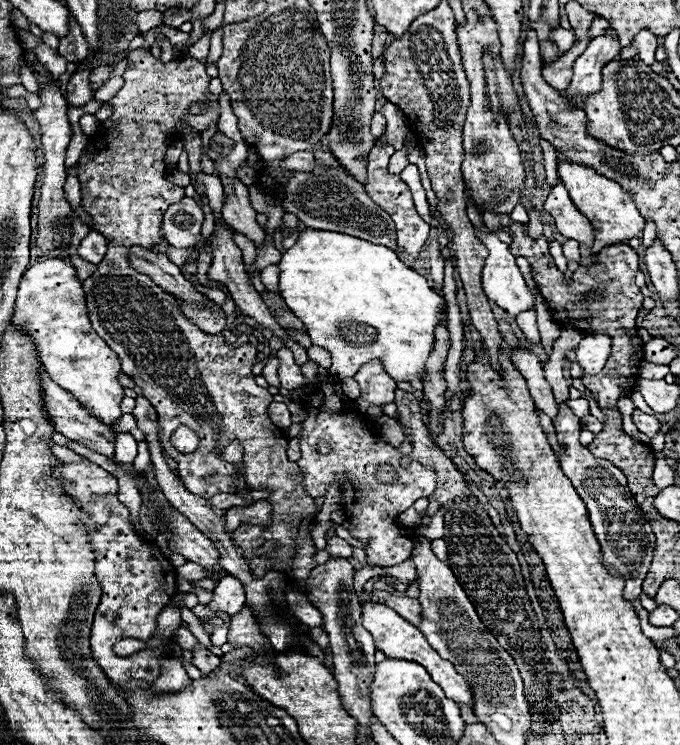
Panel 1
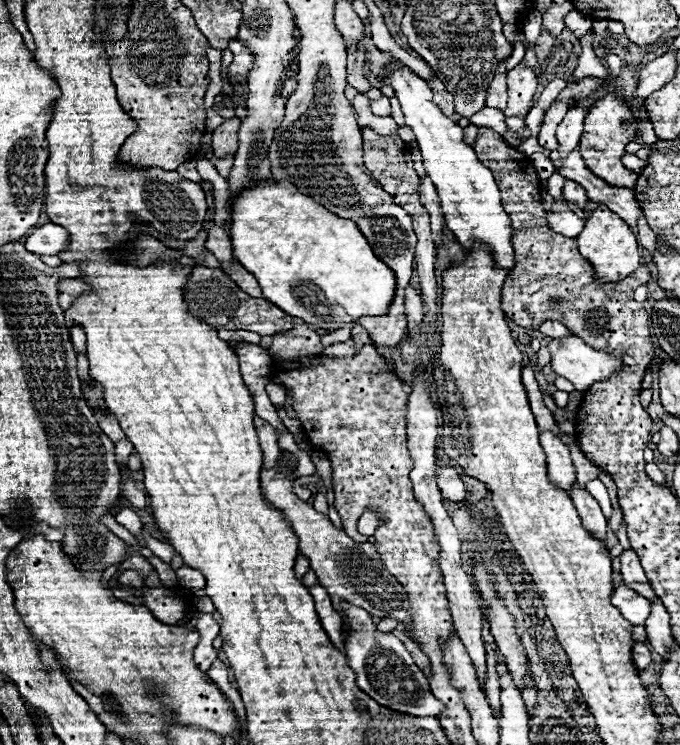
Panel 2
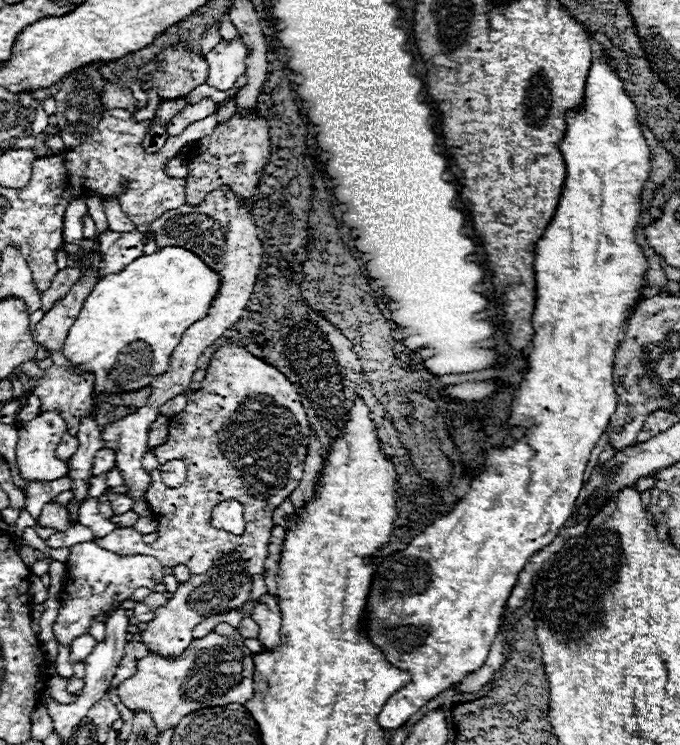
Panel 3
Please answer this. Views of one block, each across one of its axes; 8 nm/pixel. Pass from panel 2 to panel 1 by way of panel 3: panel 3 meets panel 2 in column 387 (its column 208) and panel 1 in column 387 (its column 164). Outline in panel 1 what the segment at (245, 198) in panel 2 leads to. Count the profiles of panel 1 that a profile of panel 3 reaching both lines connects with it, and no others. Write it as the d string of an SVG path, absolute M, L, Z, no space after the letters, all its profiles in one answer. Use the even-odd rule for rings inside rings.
M304 228L296 244L284 252L278 268L280 296L304 322L312 344L322 346L332 354L332 376L340 380L352 378L362 364L380 358L386 372L398 382L410 384L416 378L424 378L426 358L434 346L434 330L442 322L440 308L444 298L428 286L424 276L420 276L414 268L408 268L394 250L342 232Z

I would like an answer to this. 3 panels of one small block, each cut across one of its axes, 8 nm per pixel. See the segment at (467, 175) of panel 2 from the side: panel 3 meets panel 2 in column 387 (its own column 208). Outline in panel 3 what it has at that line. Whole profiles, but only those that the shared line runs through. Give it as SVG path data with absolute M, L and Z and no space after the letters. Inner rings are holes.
M240 36L234 40L222 40L212 52L204 56L204 60L208 62L206 84L218 90L230 90L236 78L246 72L248 52L250 50Z

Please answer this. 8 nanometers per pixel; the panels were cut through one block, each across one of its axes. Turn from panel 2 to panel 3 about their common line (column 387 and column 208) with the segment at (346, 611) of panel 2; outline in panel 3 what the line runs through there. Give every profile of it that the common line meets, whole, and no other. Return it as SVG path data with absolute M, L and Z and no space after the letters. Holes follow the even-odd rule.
M216 632L194 640L178 660L170 662L162 656L150 654L138 662L138 672L118 686L122 704L130 710L146 710L160 728L176 726L182 716L200 708L246 704L254 696L254 660L242 638L226 638ZM228 648L228 650L218 650Z

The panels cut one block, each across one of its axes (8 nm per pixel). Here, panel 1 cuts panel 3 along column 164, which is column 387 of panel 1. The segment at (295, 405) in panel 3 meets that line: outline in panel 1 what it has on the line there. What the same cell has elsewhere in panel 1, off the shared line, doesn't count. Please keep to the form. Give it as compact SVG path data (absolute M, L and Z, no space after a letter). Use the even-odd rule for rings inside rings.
M290 348L278 350L278 376L282 382L282 388L288 390L306 390L306 410L308 416L302 422L300 430L300 450L302 458L298 460L298 466L304 474L304 490L308 496L318 498L326 496L330 484L338 484L342 494L342 510L346 514L346 520L350 522L350 534L366 542L366 556L368 564L374 566L396 566L402 564L412 556L414 550L414 538L406 534L406 528L400 524L398 516L412 508L414 502L422 496L430 496L436 488L436 474L430 468L424 468L416 460L410 460L408 466L400 464L402 456L412 454L412 444L402 442L402 450L396 450L388 442L382 440L378 434L374 422L370 422L364 414L360 414L354 408L354 402L342 392L342 382L336 376L316 376L314 382L308 382L300 366L296 364ZM318 442L326 442L330 446L328 454L318 452ZM378 464L392 464L398 472L398 482L394 486L378 484L374 480L374 466Z

